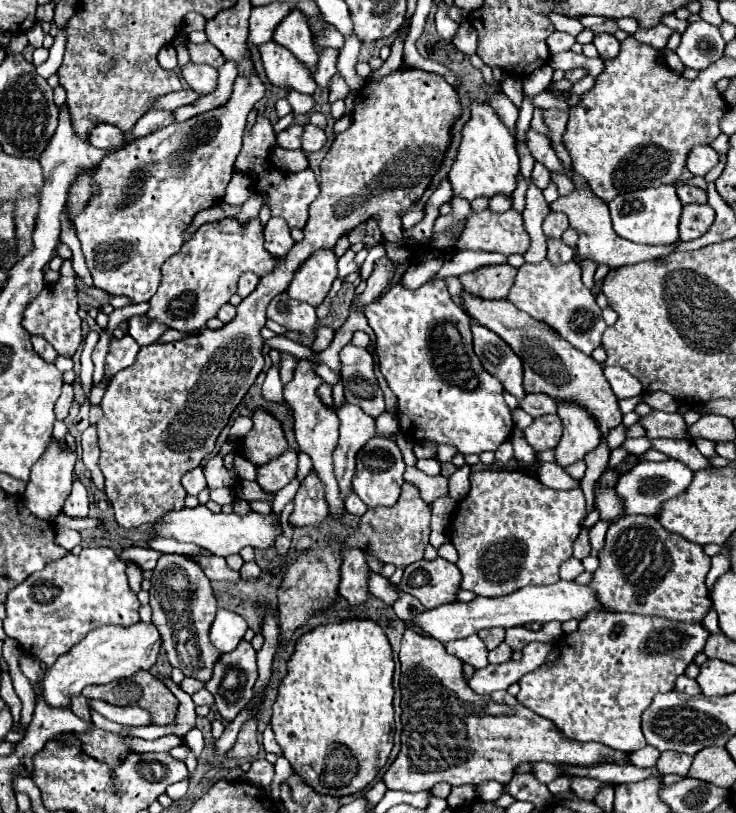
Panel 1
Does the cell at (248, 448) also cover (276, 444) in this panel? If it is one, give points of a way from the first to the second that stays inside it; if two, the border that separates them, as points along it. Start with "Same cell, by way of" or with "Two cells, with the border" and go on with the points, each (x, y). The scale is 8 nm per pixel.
Same cell, by way of (273, 442)

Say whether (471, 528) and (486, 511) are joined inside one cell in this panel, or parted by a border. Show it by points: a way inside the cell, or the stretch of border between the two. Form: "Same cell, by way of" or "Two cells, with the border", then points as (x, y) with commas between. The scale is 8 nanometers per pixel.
Same cell, by way of (479, 522)

